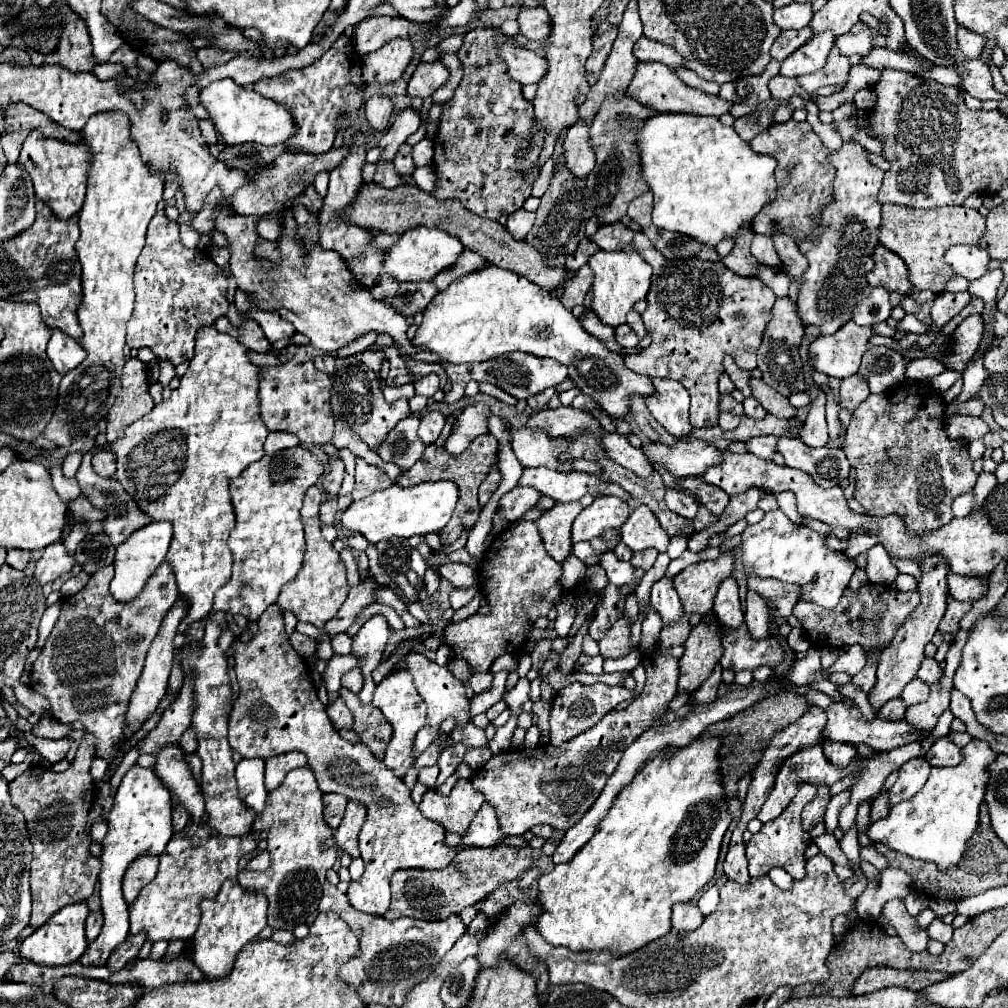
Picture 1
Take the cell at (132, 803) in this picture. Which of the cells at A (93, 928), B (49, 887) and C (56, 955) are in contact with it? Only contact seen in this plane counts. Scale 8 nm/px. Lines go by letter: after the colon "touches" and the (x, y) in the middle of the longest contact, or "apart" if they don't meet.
A: touches (101, 927)
B: touches (100, 869)
C: touches (83, 952)

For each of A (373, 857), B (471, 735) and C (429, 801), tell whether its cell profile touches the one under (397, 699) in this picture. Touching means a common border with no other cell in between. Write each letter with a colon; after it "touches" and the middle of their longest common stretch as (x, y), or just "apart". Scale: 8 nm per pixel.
A: touches (391, 769)
B: apart
C: apart

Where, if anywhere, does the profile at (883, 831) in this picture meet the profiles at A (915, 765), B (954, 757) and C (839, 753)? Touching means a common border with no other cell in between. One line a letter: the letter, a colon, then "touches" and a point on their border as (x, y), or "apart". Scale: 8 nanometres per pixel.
A: touches (917, 792)
B: touches (950, 765)
C: apart

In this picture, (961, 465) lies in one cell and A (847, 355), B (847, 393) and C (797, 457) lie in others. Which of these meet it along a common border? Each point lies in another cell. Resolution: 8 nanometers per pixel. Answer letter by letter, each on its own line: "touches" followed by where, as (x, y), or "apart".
A: apart
B: touches (861, 402)
C: touches (846, 457)

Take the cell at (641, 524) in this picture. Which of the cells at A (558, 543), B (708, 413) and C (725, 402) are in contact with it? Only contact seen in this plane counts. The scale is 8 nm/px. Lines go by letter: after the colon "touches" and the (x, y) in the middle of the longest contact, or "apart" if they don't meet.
A: apart
B: apart
C: apart

